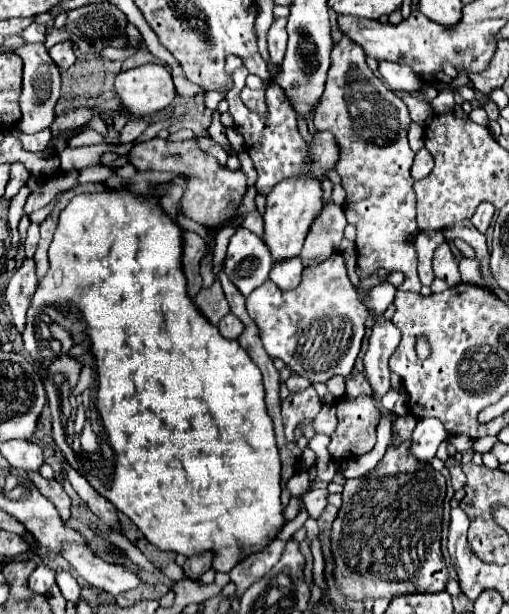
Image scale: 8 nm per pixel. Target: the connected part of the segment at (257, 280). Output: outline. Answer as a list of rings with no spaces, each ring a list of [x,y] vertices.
[[[238,227],[232,235],[224,263],[226,275],[244,295],[250,295],[258,285],[270,279],[270,249],[258,235],[254,235],[246,227]]]

